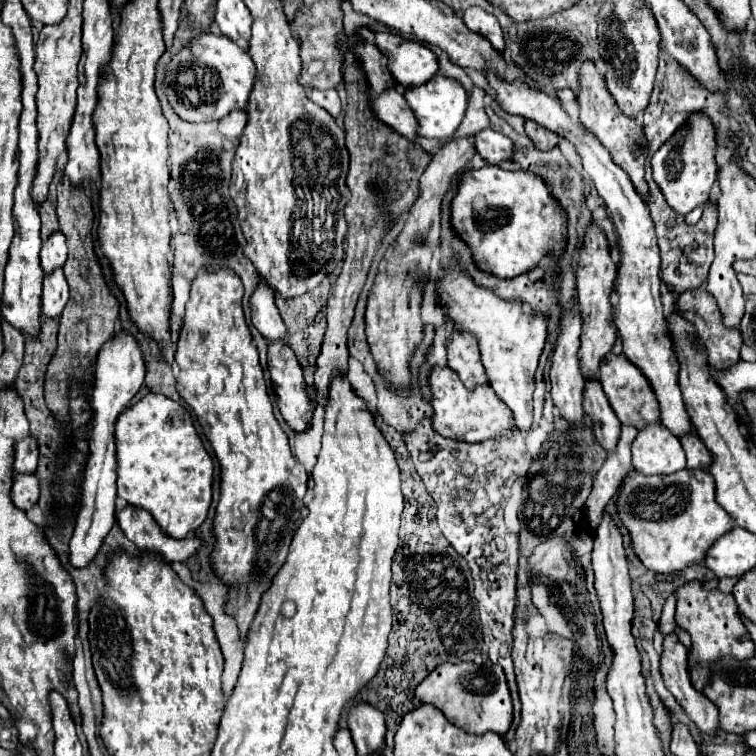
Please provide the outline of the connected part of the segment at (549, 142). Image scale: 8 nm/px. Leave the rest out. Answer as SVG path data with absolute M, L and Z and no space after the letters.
M525 121L525 133L535 143L535 147L541 149L541 151L549 151L549 149L557 147L557 143L559 143L557 133L549 131L549 129L541 127L541 125L537 125L535 121Z

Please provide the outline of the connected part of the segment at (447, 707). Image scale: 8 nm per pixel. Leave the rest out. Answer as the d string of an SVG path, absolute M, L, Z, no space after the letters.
M469 661L441 663L417 685L415 695L421 697L423 703L441 709L453 725L473 735L493 731L503 737L513 721L511 693L501 665L475 665Z

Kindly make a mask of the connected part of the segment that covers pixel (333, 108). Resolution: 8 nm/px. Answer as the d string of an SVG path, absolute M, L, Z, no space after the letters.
M306 87L307 97L317 103L319 107L323 107L333 119L337 119L341 115L341 99L336 89L319 90L313 87Z

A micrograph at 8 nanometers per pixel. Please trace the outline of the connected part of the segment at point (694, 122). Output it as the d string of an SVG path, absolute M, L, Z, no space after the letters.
M695 113L689 117L687 125L679 129L655 155L651 161L653 177L659 183L669 207L679 213L687 215L695 207L703 207L709 201L711 187L717 179L717 165L715 165L715 135L711 121Z

